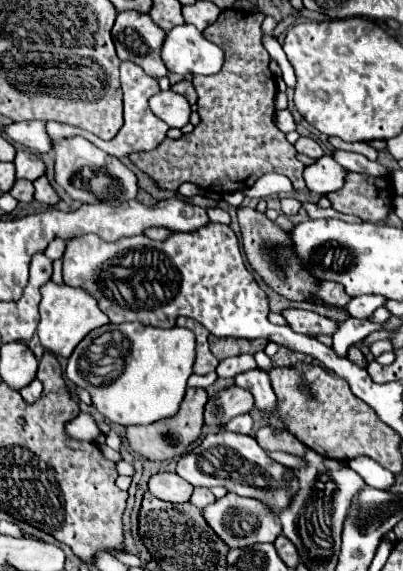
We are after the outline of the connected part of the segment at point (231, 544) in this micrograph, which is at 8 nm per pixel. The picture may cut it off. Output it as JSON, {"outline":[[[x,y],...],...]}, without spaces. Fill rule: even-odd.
{"outline":[[[226,494],[224,498],[206,506],[202,510],[202,516],[228,548],[250,548],[258,542],[274,542],[282,532],[280,522],[276,522],[276,514],[270,512],[266,504],[254,498],[242,498],[238,494]]]}

